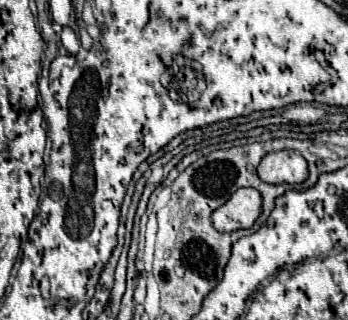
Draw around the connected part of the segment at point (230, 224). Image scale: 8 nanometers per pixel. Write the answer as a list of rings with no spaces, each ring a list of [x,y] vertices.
[[[254,188],[236,190],[218,210],[212,214],[214,228],[218,232],[232,232],[238,228],[250,228],[260,214],[262,196]]]

